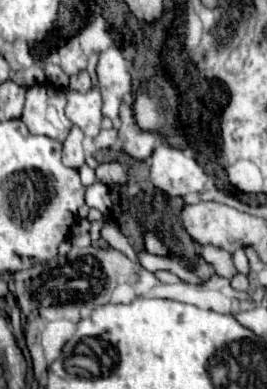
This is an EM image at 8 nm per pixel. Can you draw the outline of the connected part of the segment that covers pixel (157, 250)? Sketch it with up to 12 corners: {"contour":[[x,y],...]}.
{"contour":[[144,234],[146,252],[156,256],[166,256],[162,242],[154,238],[154,234]]}

